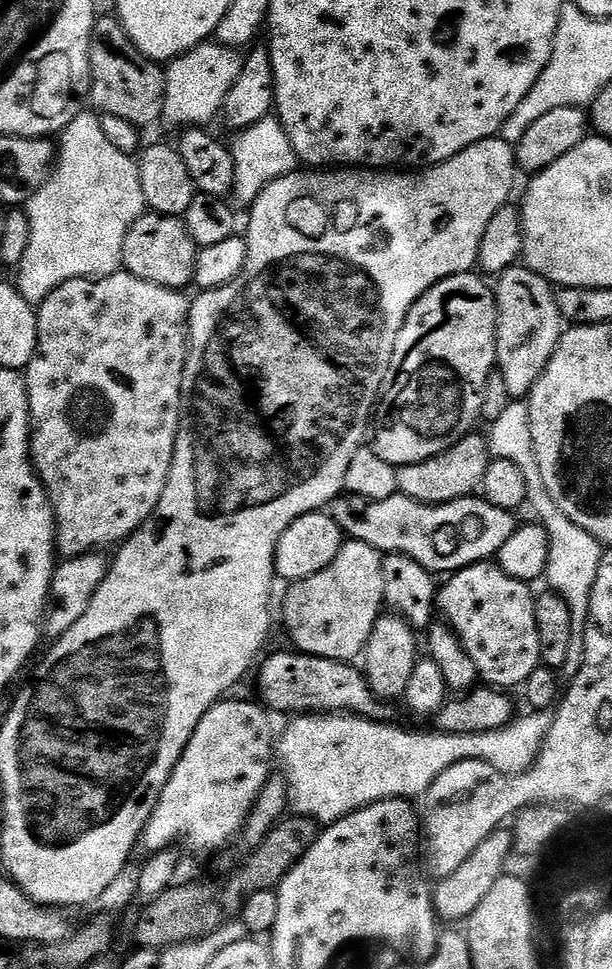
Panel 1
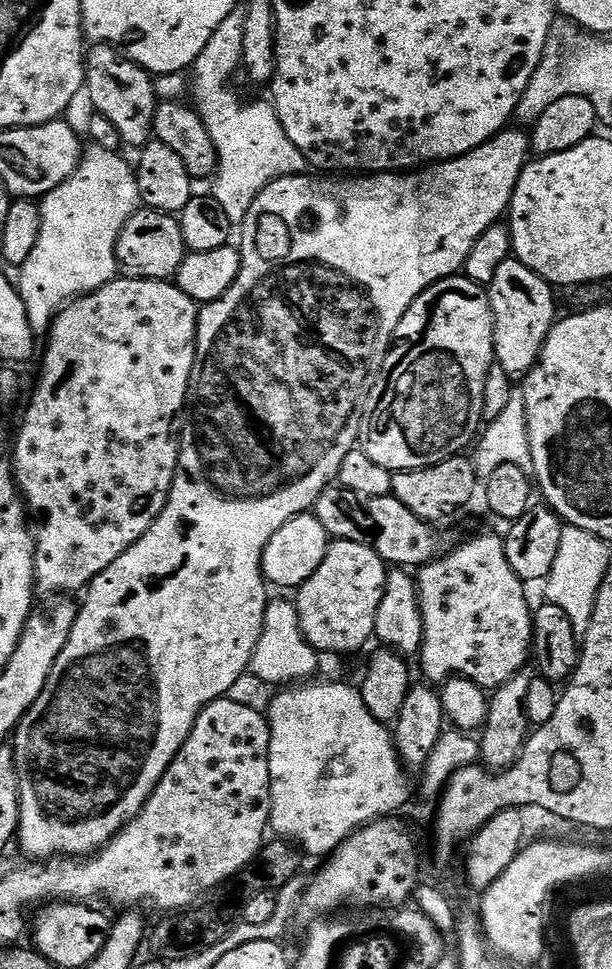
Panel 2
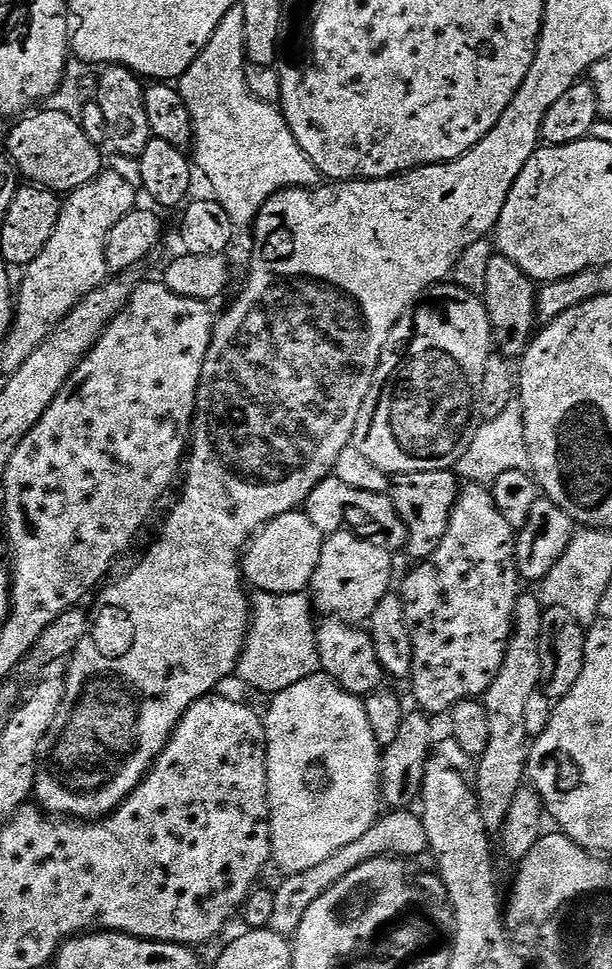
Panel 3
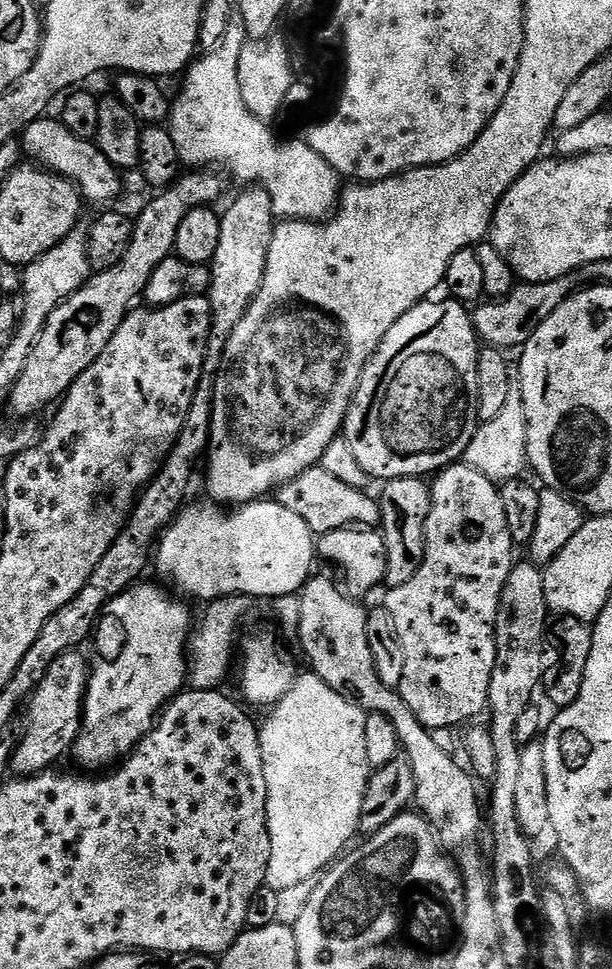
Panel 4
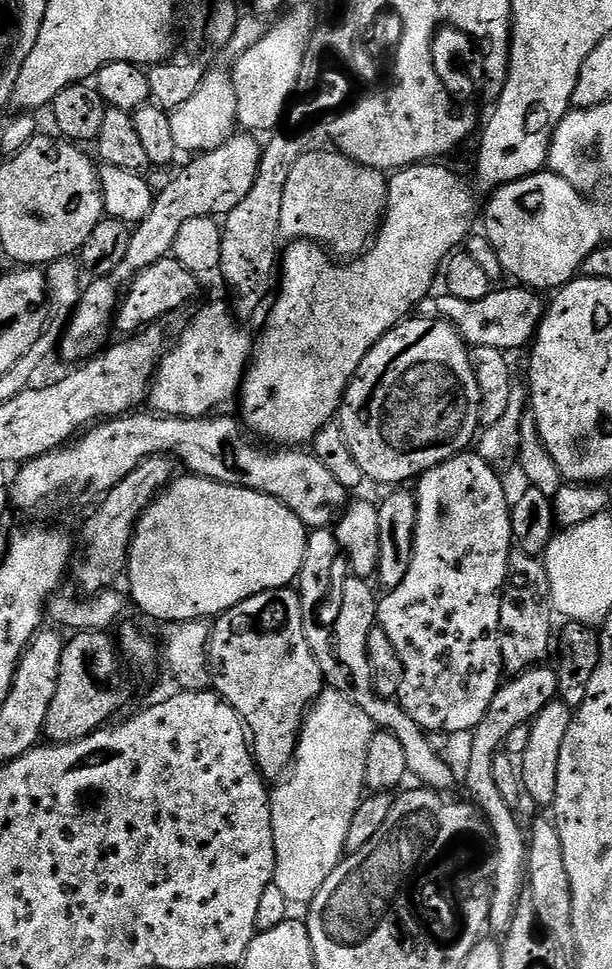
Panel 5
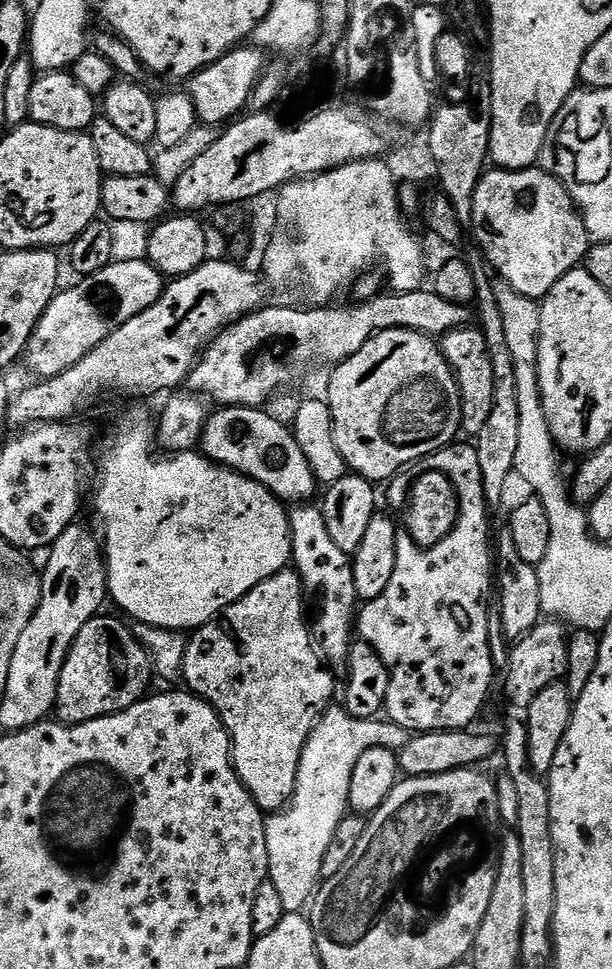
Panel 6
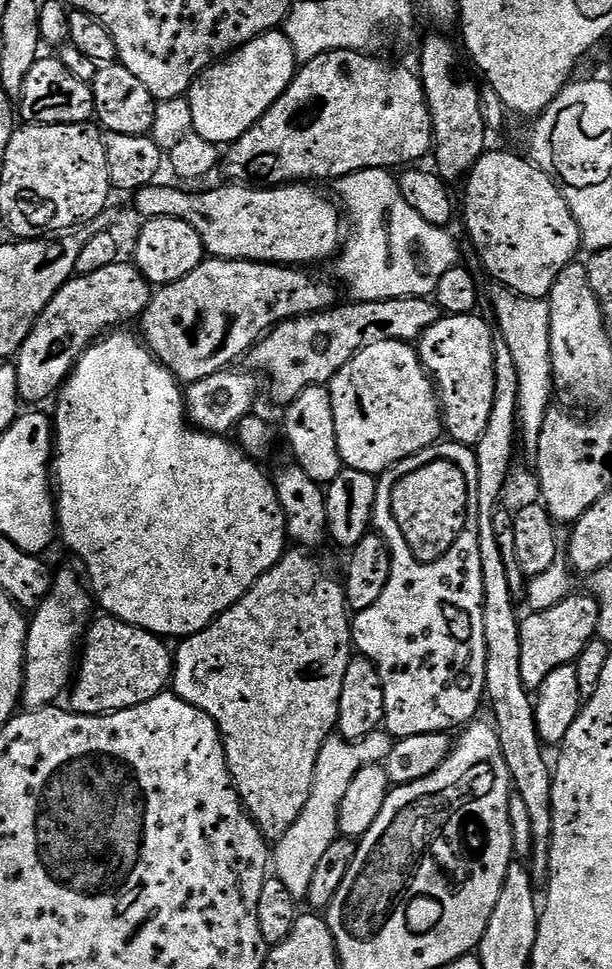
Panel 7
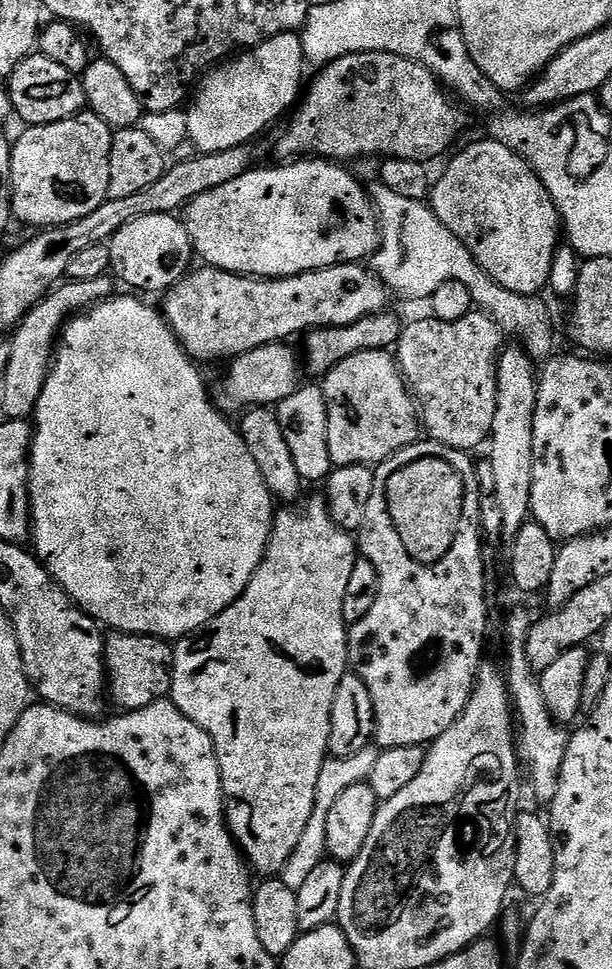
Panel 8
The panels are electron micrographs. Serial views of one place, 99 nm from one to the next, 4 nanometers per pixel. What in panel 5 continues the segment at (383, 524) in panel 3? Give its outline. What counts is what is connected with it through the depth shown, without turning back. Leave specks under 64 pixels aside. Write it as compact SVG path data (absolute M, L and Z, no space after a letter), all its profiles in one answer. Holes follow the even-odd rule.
M140 411L105 419L77 435L63 448L19 465L17 472L20 473L10 480L11 507L44 508L47 504L76 504L83 496L99 498L118 486L118 482L147 456L165 454L171 454L183 467L185 464L191 475L237 484L282 502L309 530L335 525L350 503L349 489L332 477L330 470L326 470L311 451L296 446L261 446L250 439L235 415L185 418Z

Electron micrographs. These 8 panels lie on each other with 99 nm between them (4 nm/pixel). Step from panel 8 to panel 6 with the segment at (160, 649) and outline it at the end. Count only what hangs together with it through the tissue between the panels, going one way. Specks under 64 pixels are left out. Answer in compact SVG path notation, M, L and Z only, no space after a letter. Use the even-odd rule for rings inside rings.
M97 614L94 618L90 618L90 622L86 622L86 626L82 626L82 630L78 630L78 634L74 638L74 642L68 651L66 662L62 666L62 674L58 678L58 694L56 695L55 715L66 724L85 724L99 716L111 716L114 712L121 712L130 706L134 706L138 701L145 699L149 695L148 683L154 679L153 660L149 652L140 643L138 638L132 633L128 624L124 625L122 621L115 620L112 616L104 616L105 614Z

